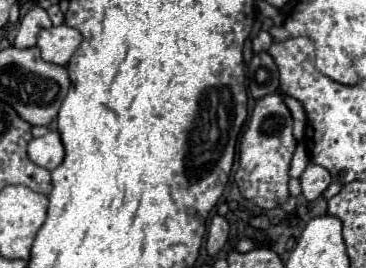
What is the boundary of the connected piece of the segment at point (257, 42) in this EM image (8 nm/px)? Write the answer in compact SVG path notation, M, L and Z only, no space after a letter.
M261 31L261 33L253 39L253 51L255 51L255 53L257 53L257 51L267 51L271 43L273 43L271 35L269 35L267 31Z

